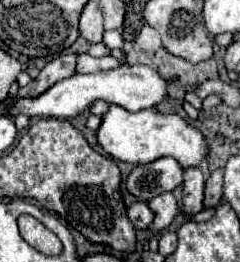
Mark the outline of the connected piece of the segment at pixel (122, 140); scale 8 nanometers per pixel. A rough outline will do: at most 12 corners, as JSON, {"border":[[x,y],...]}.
{"border":[[110,104],[96,138],[108,156],[200,166],[206,142],[178,114]]}

